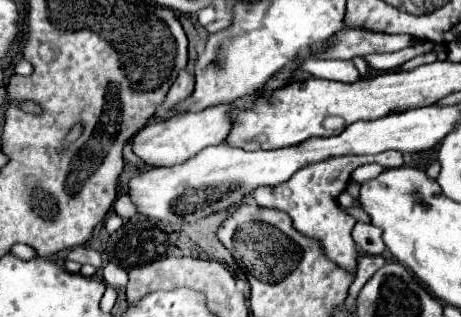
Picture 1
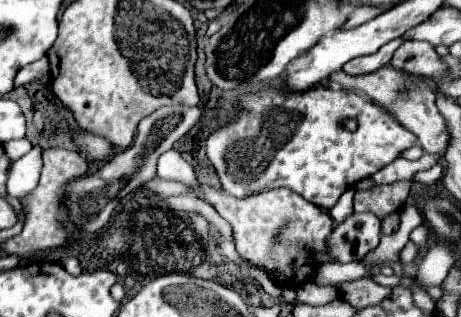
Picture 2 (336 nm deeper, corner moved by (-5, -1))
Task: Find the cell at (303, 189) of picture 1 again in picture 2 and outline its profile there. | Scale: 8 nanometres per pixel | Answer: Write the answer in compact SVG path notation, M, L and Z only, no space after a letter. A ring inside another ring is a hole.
M316 85L304 93L284 93L284 89L262 87L256 93L238 97L236 111L232 117L214 129L206 139L206 155L214 165L222 189L234 197L250 197L268 189L286 187L306 197L322 209L336 205L340 195L364 177L370 177L390 161L398 159L400 153L416 143L414 133L404 129L388 111L376 107L368 97L358 95L340 87ZM356 119L358 129L348 131L342 121Z

